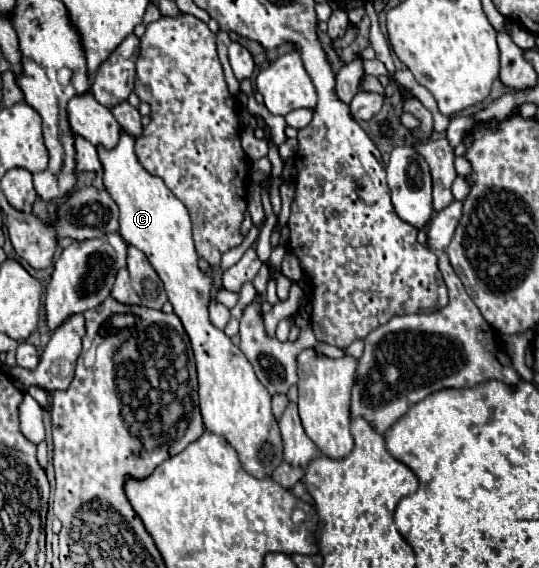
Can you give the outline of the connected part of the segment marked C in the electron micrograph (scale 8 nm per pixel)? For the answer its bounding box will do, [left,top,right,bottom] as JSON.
[99,134,283,478]

